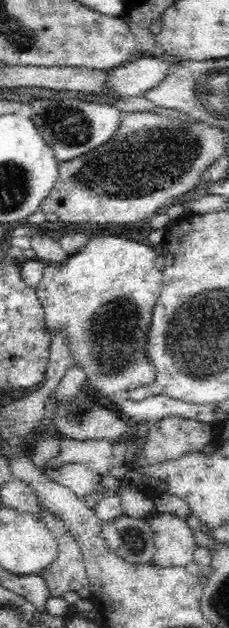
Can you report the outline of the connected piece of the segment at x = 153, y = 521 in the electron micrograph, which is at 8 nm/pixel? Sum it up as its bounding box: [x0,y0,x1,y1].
[148,512,200,568]

